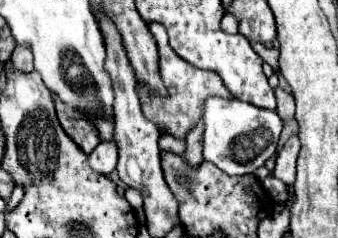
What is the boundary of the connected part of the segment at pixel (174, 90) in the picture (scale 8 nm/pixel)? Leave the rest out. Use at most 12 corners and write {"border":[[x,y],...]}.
{"border":[[150,24],[166,98],[138,88],[144,116],[184,138],[210,96],[232,98],[214,72],[186,64]]}

